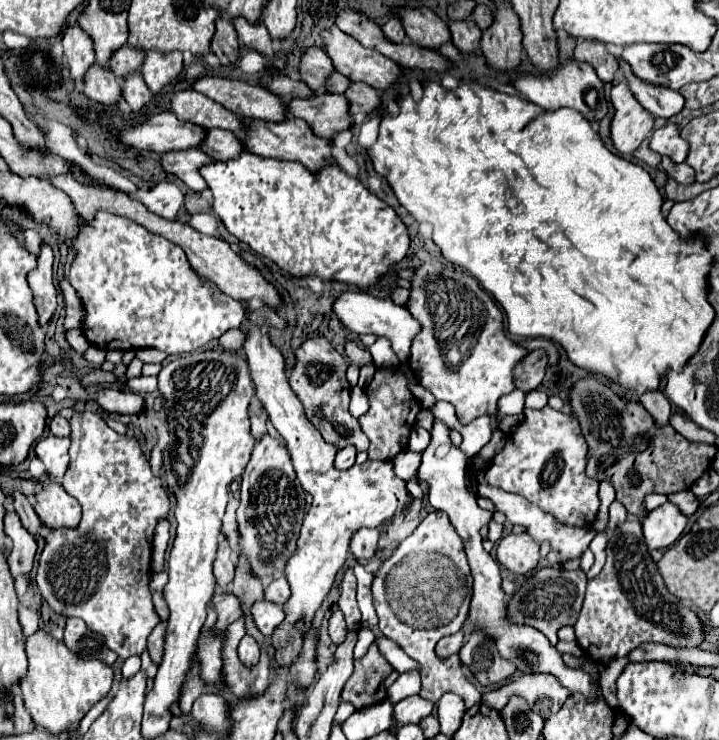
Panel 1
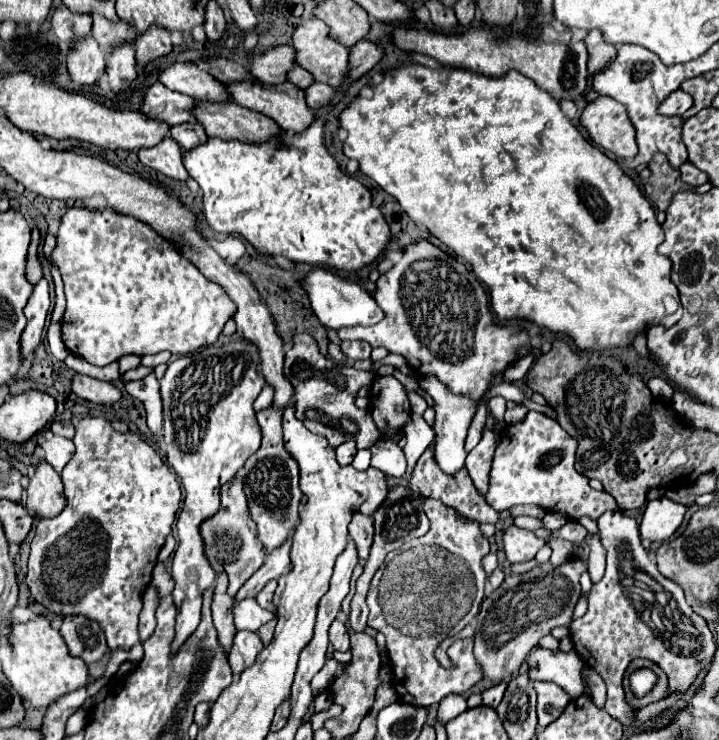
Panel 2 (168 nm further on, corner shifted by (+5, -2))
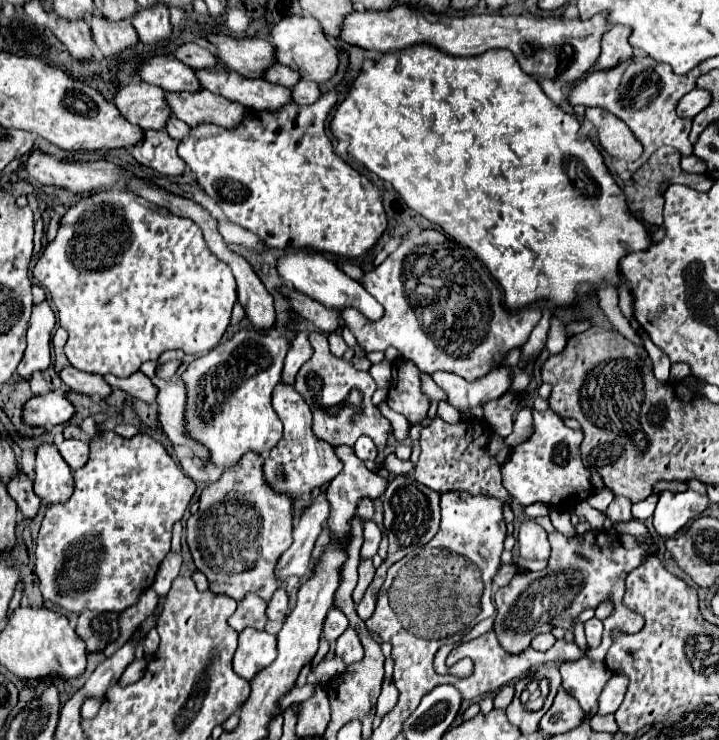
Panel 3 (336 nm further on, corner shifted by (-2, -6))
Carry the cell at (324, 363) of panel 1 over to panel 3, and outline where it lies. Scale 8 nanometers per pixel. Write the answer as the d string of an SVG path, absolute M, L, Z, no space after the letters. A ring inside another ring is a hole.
M309 333L309 343L313 347L313 357L301 365L295 379L295 389L303 393L303 399L309 403L313 411L315 435L331 445L349 445L349 447L353 447L361 435L367 435L373 439L377 451L383 451L391 423L379 413L377 405L371 403L371 395L377 389L373 377L365 371L355 369L353 363L333 357L325 333Z

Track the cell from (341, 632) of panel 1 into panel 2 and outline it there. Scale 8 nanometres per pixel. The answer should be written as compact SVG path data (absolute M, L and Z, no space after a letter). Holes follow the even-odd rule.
M334 621L330 627L330 643L334 645L336 651L348 651L350 649L350 639L348 639L348 629L342 621Z

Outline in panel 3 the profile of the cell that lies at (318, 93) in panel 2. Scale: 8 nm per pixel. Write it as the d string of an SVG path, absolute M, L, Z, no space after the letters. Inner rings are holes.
M301 79L301 81L291 89L291 93L293 93L293 101L295 101L297 105L311 105L311 103L315 103L315 101L321 97L319 85L313 83L313 81L305 81L305 79Z

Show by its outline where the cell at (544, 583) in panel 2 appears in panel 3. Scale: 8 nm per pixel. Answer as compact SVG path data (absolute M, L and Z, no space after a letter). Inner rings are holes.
M555 531L549 535L549 543L551 559L547 569L537 573L517 573L507 587L497 589L497 593L493 595L497 607L493 631L505 651L525 651L535 635L553 629L553 621L577 617L583 611L583 601L585 607L597 607L597 603L605 597L611 597L617 607L617 629L621 629L623 633L637 633L643 627L643 617L633 613L631 609L627 611L627 607L621 603L621 597L625 593L625 575L641 563L647 551L627 551L619 541L615 541L615 549L609 549L605 531L599 531L599 535L595 531L589 531L577 537L565 537Z

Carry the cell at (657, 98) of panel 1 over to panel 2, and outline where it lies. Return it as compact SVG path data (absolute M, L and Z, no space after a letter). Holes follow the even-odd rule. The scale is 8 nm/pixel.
M678 89L664 99L664 103L660 105L660 113L662 115L682 115L684 111L688 111L692 107L692 103L694 103L694 99L688 93L684 93L682 89Z

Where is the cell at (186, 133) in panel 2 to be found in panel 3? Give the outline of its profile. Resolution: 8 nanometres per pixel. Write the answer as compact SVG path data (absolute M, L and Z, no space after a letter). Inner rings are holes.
M169 119L167 127L165 127L177 141L183 141L187 137L187 133L191 133L191 127L187 127L187 123L179 121L179 119Z

